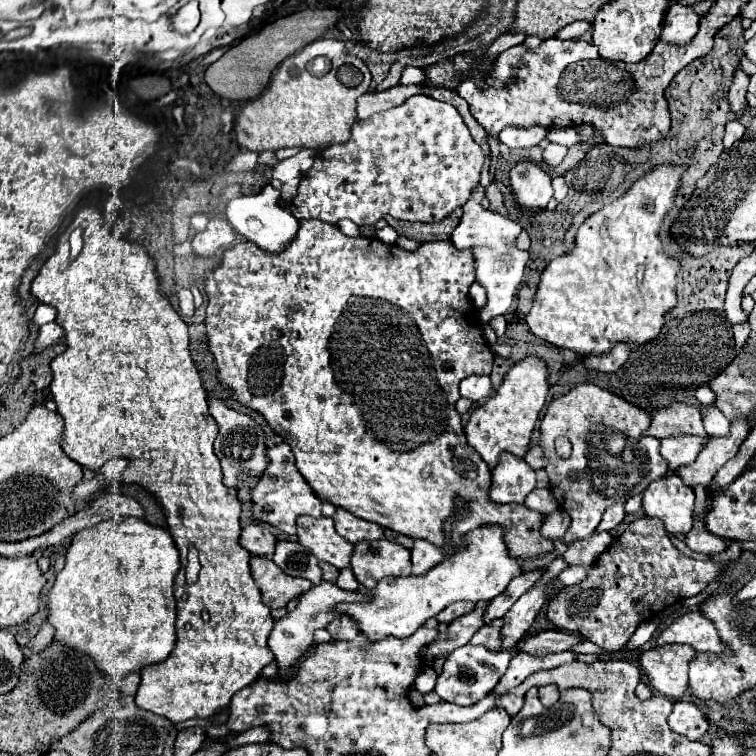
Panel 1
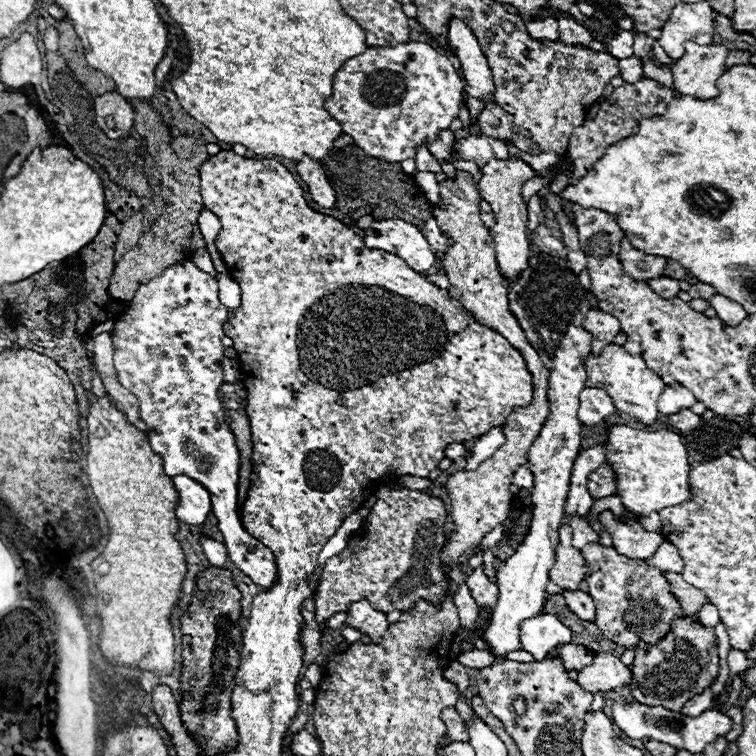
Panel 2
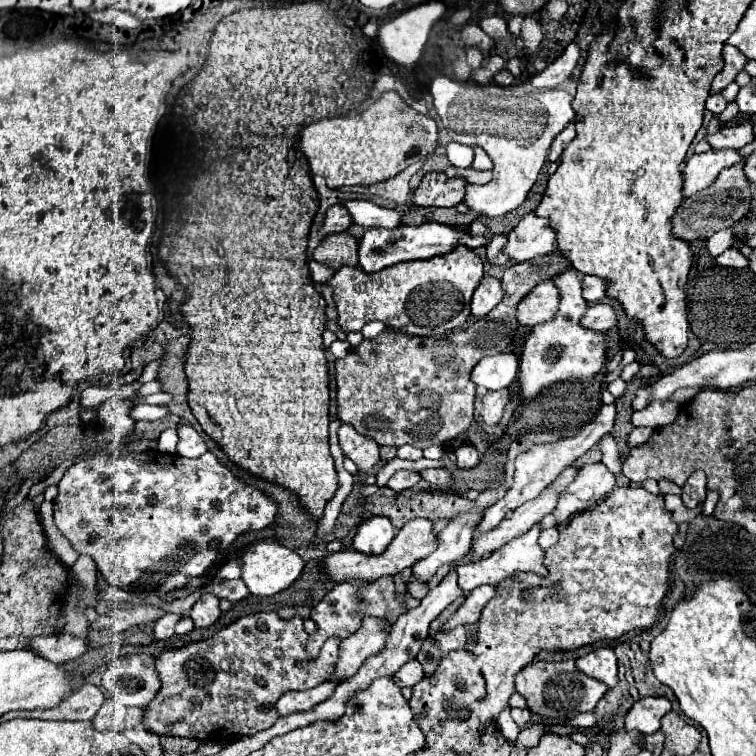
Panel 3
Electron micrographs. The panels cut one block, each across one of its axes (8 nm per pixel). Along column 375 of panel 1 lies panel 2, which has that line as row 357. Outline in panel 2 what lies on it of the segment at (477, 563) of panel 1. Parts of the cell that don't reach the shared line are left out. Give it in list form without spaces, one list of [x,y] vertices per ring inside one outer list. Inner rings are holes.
[[[610,344],[602,350],[600,356],[590,354],[586,358],[586,372],[588,372],[586,386],[602,388],[602,390],[610,392],[610,398],[614,400],[614,406],[618,408],[618,412],[630,414],[632,418],[640,420],[642,424],[656,422],[656,418],[660,414],[658,412],[658,398],[660,398],[662,390],[666,388],[666,384],[662,382],[660,374],[650,370],[640,356],[626,352],[624,348],[620,348],[616,344]]]

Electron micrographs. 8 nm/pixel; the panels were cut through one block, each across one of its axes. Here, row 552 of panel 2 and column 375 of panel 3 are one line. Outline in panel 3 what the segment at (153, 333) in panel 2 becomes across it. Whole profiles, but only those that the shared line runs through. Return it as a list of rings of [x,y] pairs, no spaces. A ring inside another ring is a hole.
[[[426,222],[422,226],[400,226],[396,230],[384,230],[384,228],[370,228],[364,238],[360,240],[358,248],[358,266],[372,274],[380,272],[386,266],[394,266],[398,262],[408,262],[408,260],[428,260],[434,256],[442,256],[452,252],[458,244],[464,244],[472,250],[486,246],[490,240],[486,236],[474,236],[468,230],[460,230],[454,226],[438,224],[438,222]]]

